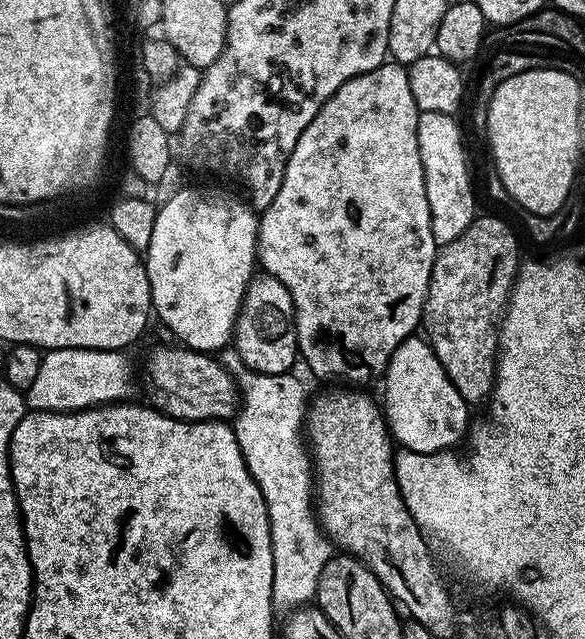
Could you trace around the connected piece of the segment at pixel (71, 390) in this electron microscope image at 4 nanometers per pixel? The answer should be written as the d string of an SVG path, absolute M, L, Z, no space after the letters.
M51 348L40 362L36 382L24 393L26 403L39 412L80 412L99 404L117 404L136 388L136 368L130 365L127 353L99 348Z

